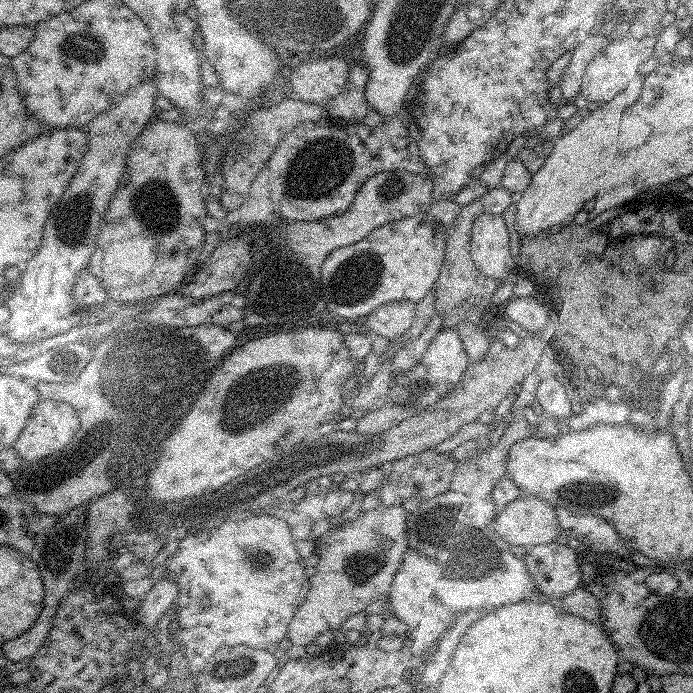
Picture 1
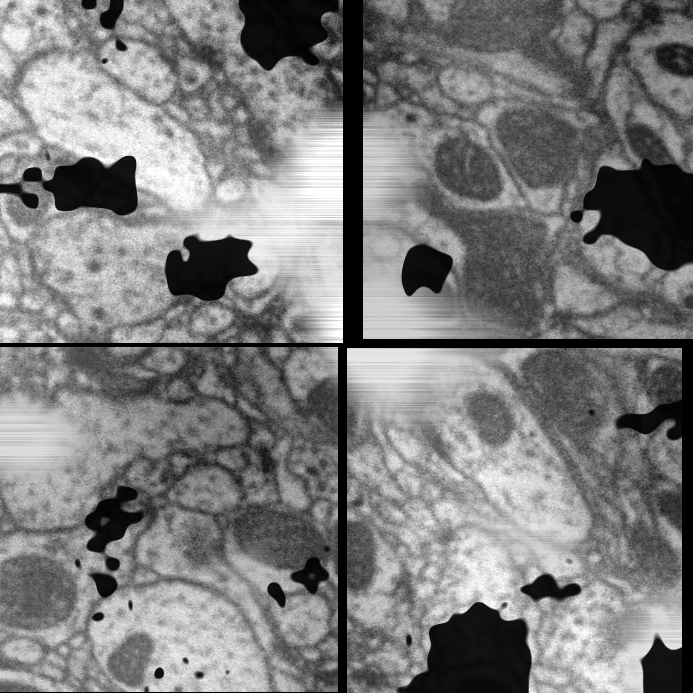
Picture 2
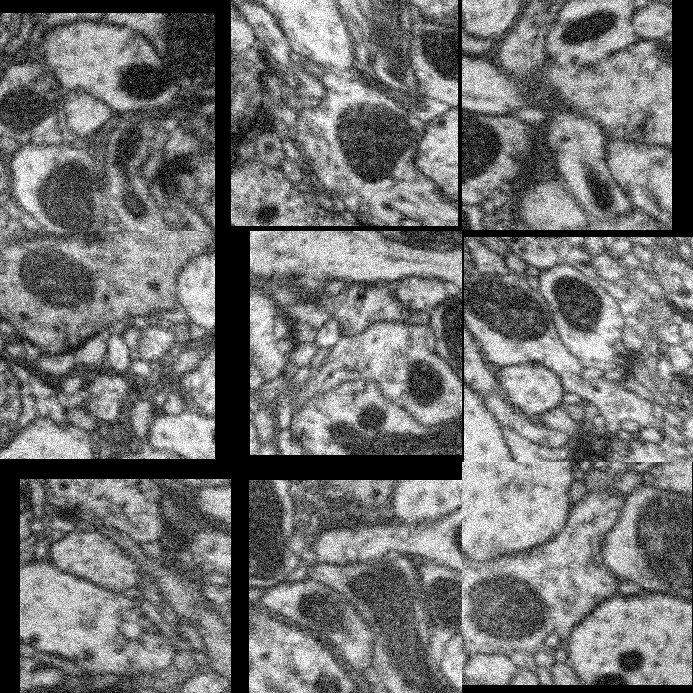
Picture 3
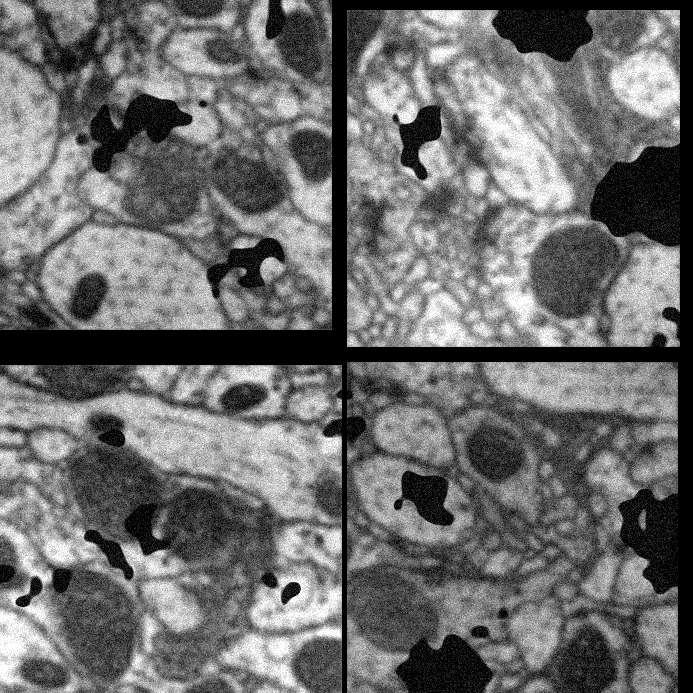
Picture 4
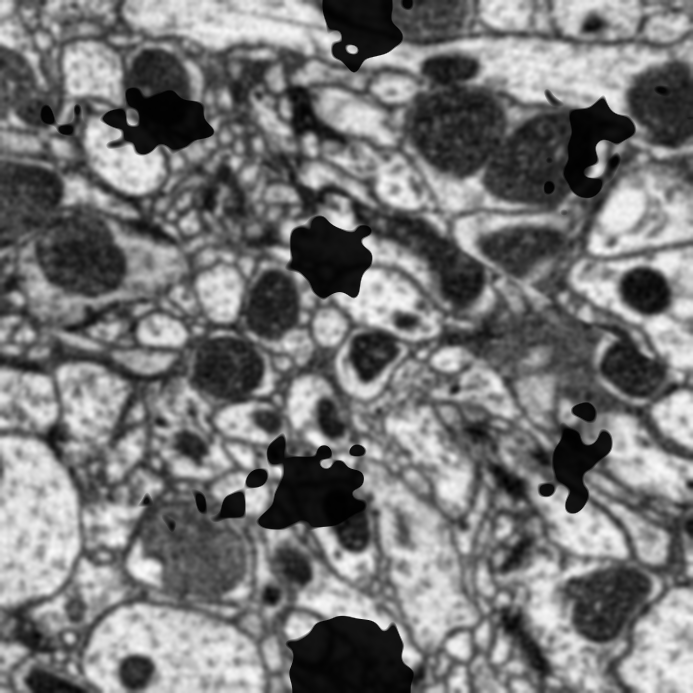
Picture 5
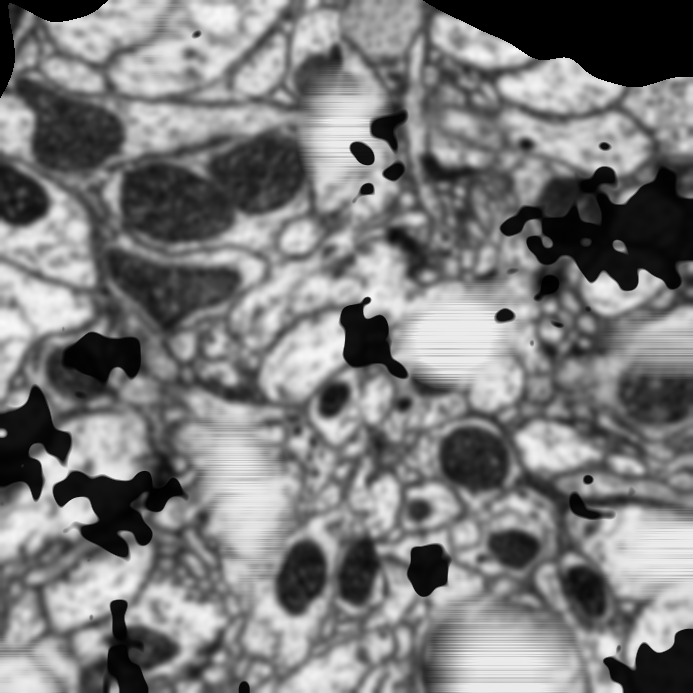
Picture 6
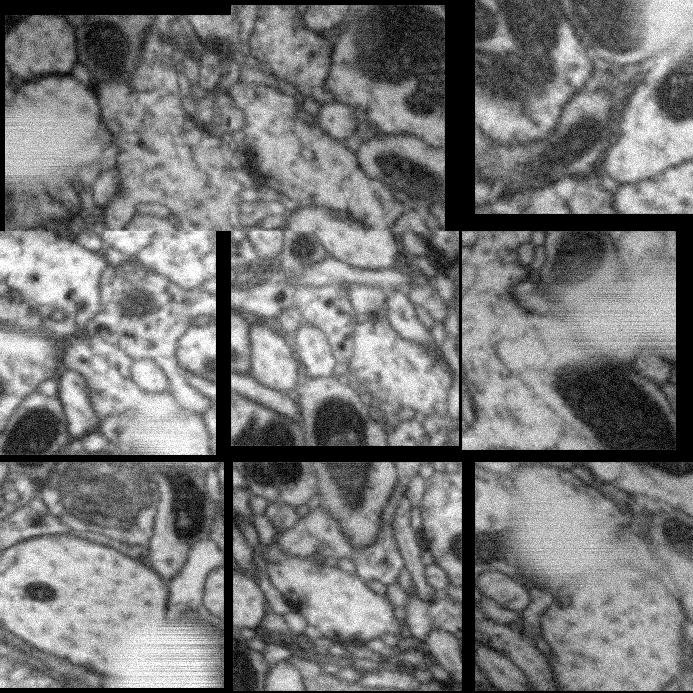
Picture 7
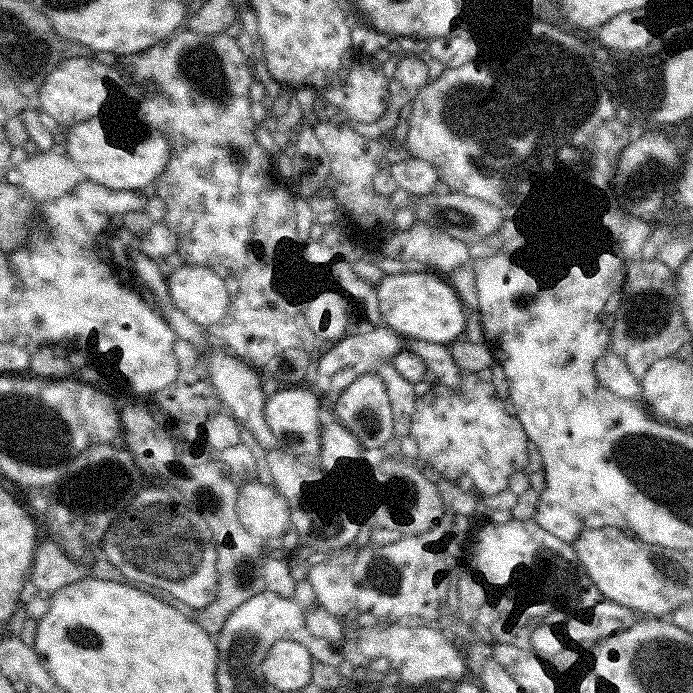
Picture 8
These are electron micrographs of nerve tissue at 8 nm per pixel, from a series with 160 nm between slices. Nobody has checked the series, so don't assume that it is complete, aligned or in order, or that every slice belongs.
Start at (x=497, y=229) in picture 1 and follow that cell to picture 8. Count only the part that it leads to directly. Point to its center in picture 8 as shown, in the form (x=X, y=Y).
(x=196, y=292)

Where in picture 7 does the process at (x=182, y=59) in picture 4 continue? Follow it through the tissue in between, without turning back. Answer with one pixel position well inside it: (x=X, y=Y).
(x=210, y=351)

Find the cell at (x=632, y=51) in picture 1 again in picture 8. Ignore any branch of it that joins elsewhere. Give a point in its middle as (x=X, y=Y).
(x=82, y=89)

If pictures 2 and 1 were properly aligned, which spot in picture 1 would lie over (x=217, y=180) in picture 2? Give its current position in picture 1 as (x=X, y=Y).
(x=531, y=176)

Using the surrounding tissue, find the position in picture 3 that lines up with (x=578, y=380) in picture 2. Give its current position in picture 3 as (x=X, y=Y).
(x=359, y=608)

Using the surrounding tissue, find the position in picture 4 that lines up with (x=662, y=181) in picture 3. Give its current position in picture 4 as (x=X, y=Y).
(x=325, y=553)

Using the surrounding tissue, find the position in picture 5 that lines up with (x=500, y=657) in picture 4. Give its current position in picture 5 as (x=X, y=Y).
(x=188, y=310)

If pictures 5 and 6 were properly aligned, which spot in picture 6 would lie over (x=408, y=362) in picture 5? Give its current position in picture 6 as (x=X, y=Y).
(x=293, y=427)

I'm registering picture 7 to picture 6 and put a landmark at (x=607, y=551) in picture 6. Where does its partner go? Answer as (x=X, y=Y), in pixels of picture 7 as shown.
(x=11, y=380)

